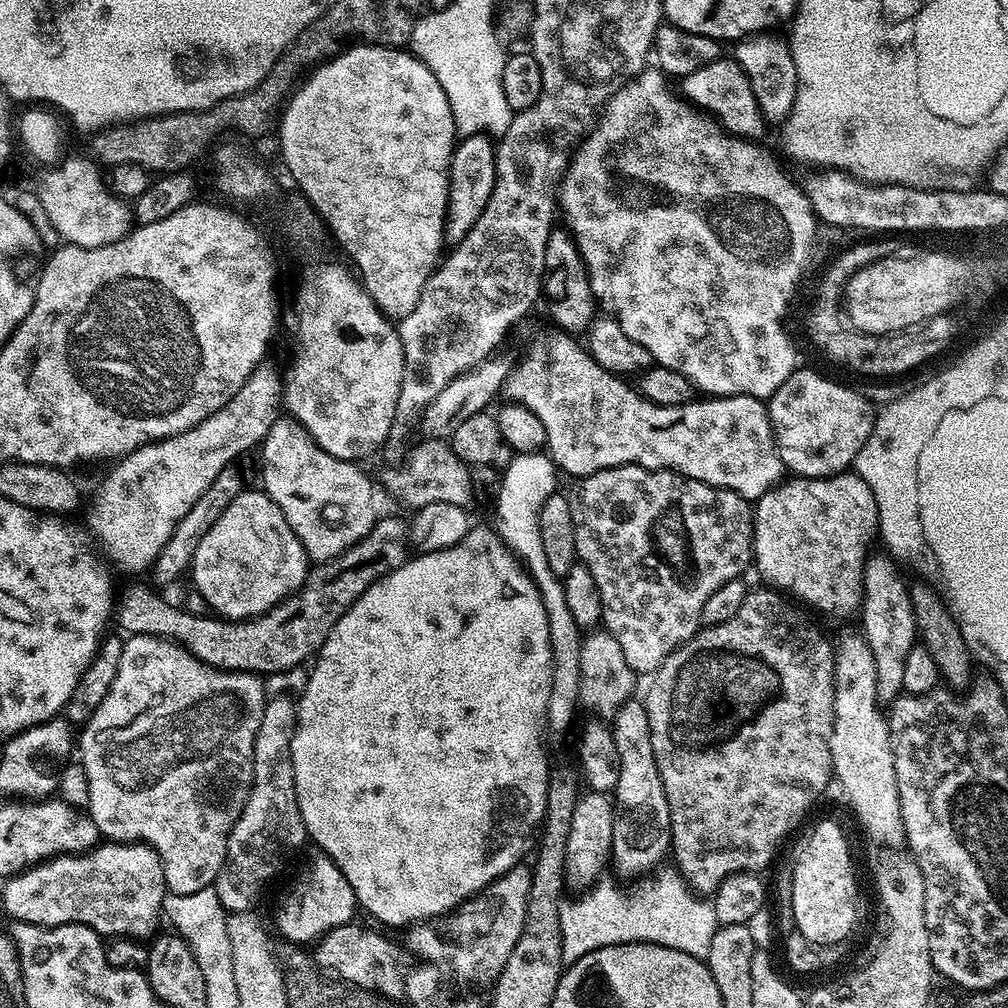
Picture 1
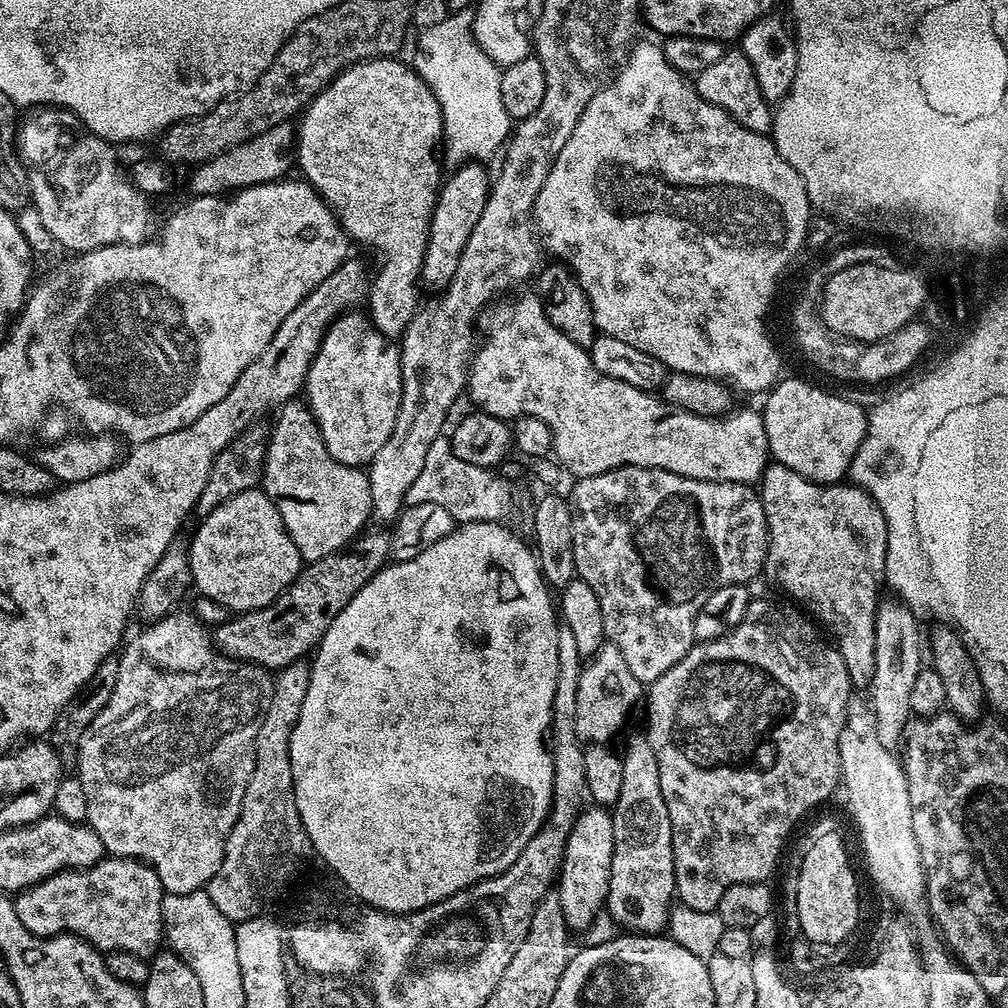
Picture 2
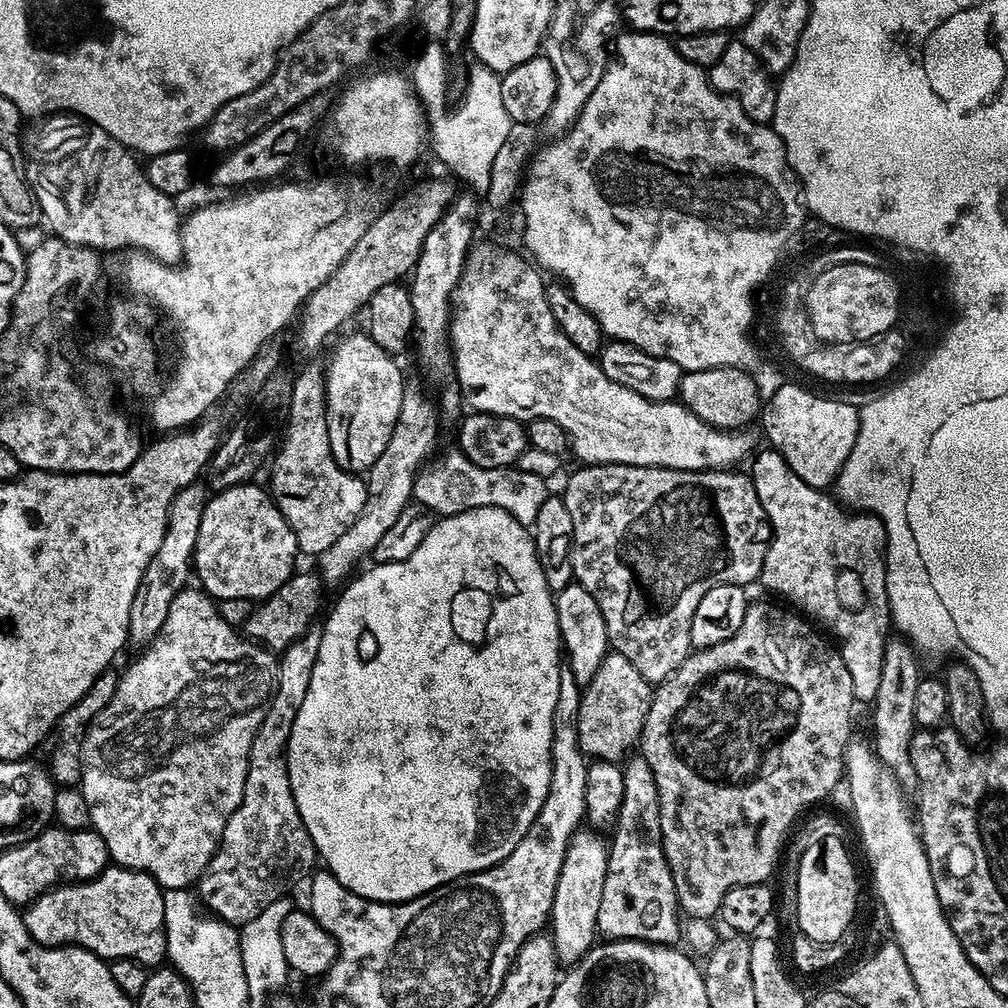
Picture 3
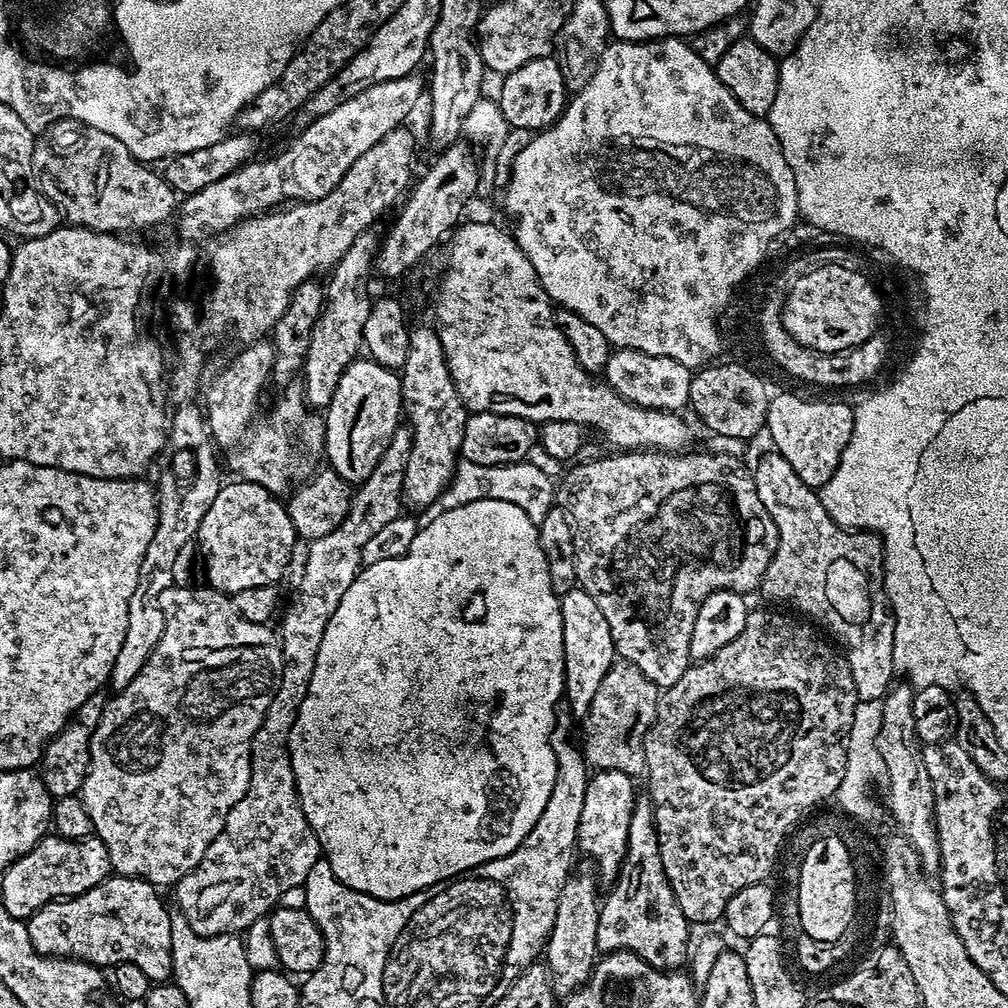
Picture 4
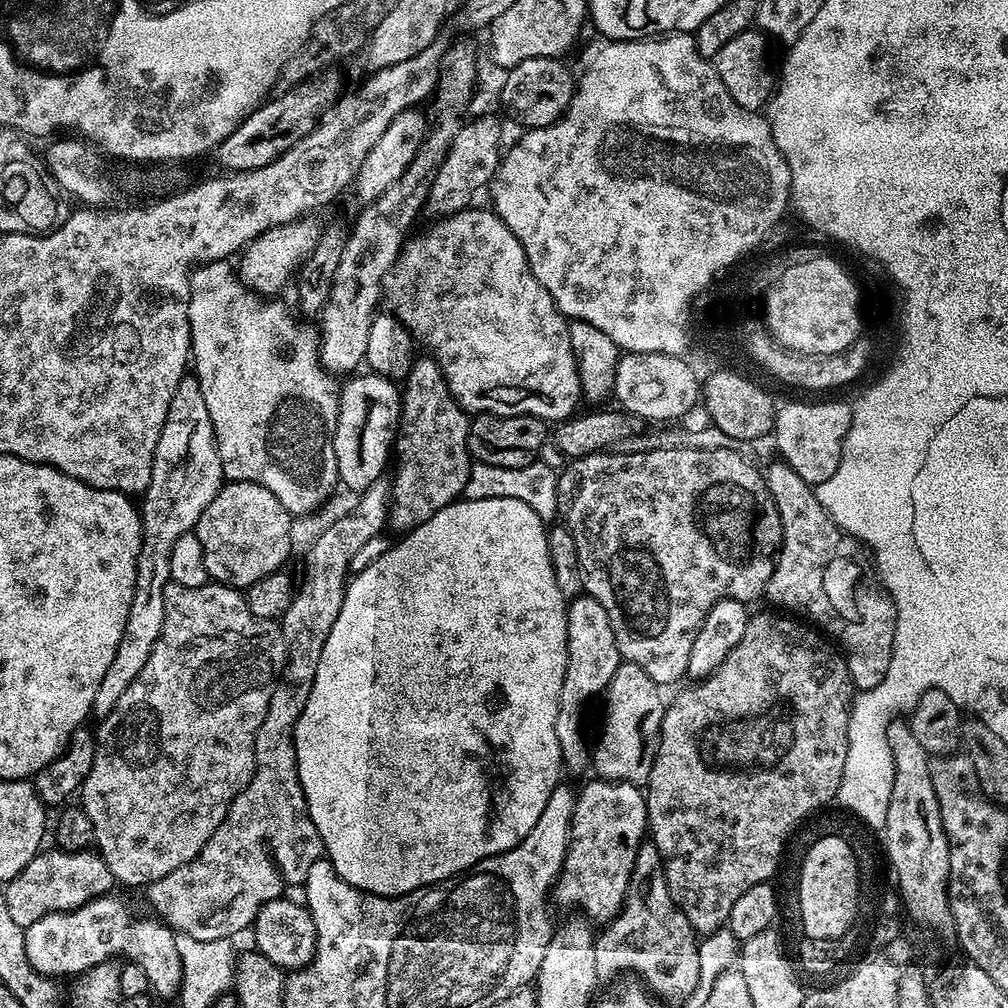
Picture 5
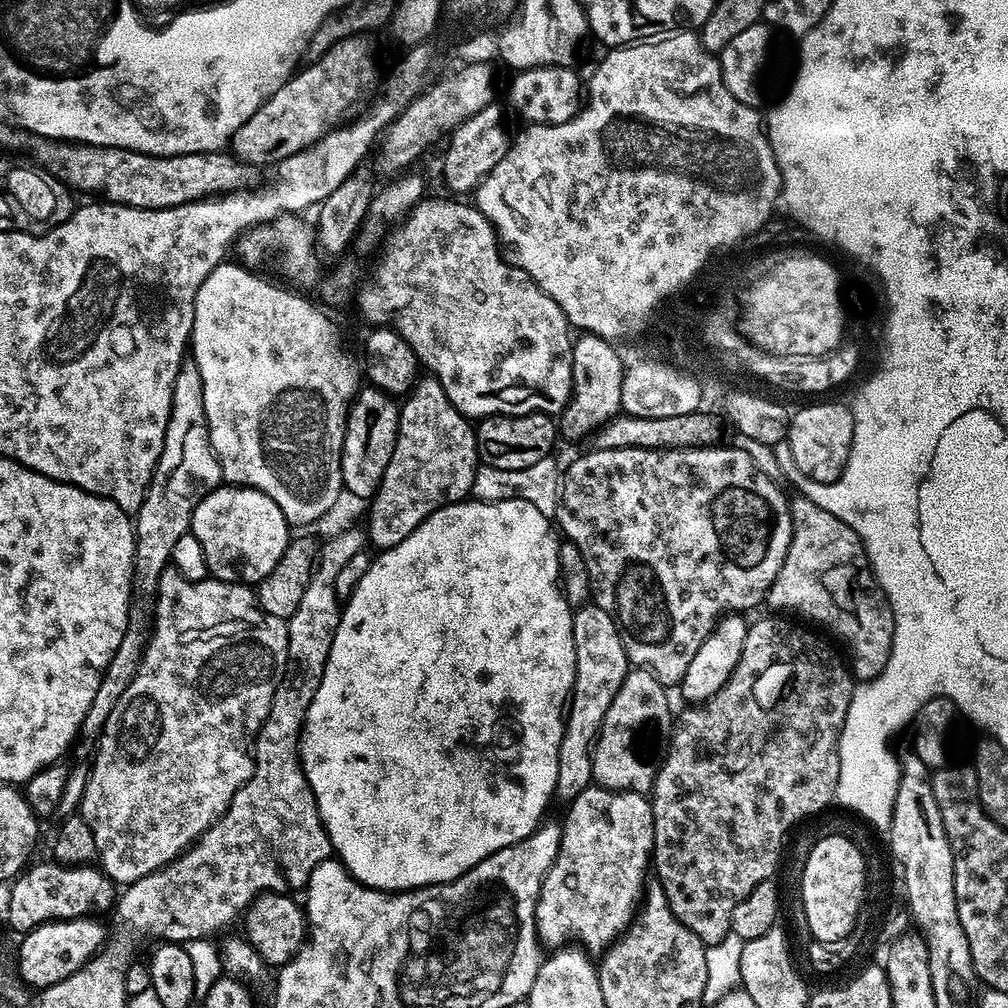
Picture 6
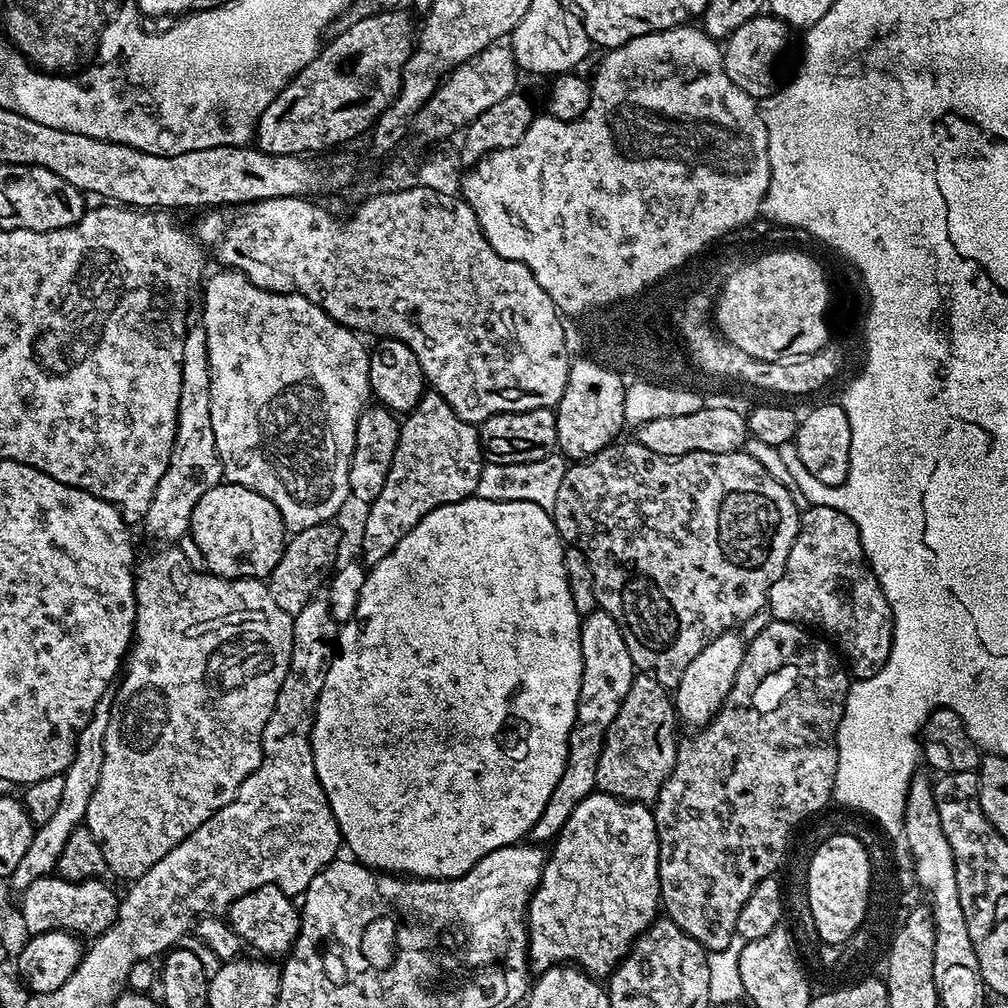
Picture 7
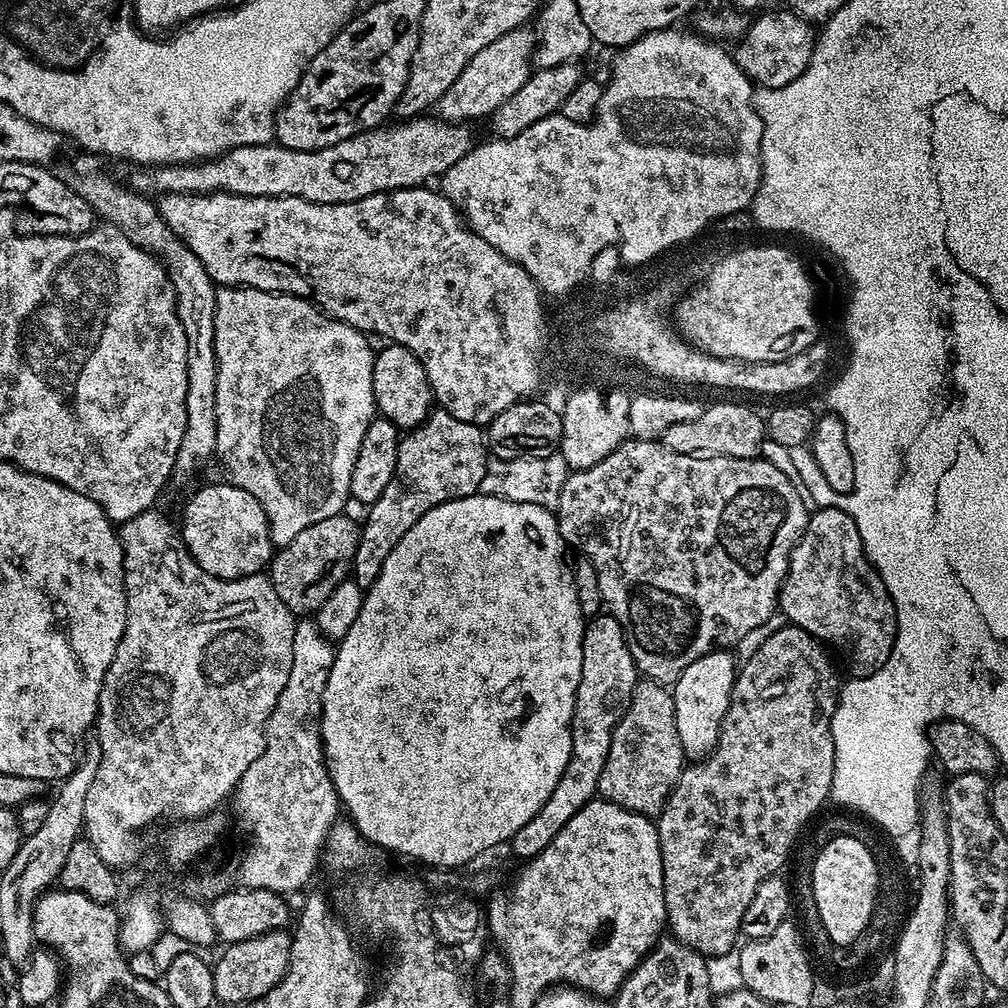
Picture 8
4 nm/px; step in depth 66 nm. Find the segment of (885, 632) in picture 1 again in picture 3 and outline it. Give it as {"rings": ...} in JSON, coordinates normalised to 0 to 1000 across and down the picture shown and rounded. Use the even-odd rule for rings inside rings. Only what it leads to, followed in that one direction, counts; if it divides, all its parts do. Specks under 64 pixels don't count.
{"rings":[[[882,634],[875,653],[875,674],[871,680],[871,688],[864,699],[865,722],[869,725],[867,745],[898,784],[909,782],[909,765],[907,756],[903,752],[903,738],[911,725],[907,712],[907,688],[911,688],[911,681],[915,674],[909,654],[911,654],[910,648],[900,635]]]}

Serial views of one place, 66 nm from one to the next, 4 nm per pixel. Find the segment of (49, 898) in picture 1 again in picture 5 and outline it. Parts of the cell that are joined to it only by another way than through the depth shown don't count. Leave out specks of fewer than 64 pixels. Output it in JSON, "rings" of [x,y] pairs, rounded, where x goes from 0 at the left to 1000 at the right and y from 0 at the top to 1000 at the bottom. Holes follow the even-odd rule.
{"rings":[[[116,887],[94,889],[89,895],[68,905],[48,905],[38,915],[24,922],[26,950],[40,968],[61,970],[78,969],[87,961],[106,956],[115,948],[129,956],[141,958],[145,962],[147,979],[163,992],[174,993],[181,978],[181,955],[177,948],[176,926],[162,913],[134,909],[127,897]]]}

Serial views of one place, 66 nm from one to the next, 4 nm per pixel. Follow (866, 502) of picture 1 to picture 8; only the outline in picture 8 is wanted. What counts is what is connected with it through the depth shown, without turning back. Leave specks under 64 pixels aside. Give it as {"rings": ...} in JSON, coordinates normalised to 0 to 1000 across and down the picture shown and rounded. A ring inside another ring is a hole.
{"rings":[[[811,503],[803,511],[802,521],[786,548],[782,567],[778,570],[778,579],[772,592],[772,607],[783,620],[800,625],[818,640],[840,639],[843,642],[843,655],[851,666],[848,668],[867,668],[883,653],[885,636],[891,629],[889,606],[879,581],[861,557],[847,514],[843,514],[836,503]]]}

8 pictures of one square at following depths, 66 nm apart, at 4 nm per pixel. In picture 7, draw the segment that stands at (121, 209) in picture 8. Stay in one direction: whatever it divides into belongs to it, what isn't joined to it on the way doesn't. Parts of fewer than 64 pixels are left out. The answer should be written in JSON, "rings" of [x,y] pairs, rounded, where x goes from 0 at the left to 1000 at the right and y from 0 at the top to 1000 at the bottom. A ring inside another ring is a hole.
{"rings":[[[188,320],[181,347],[181,391],[177,395],[177,419],[173,440],[165,470],[157,474],[153,494],[149,494],[149,506],[141,517],[155,538],[179,538],[190,522],[192,502],[196,494],[213,480],[219,479],[222,467],[214,449],[212,423],[208,423],[208,359],[204,347],[204,331],[201,320]]]}

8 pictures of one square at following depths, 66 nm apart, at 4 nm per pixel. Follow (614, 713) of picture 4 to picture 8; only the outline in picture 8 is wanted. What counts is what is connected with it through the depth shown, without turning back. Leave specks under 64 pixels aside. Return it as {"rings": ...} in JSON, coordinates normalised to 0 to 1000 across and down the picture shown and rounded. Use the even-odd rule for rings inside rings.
{"rings":[[[636,674],[627,686],[627,695],[618,712],[607,725],[605,744],[592,782],[594,791],[644,812],[652,811],[681,758],[672,728],[666,686],[649,675]]]}

